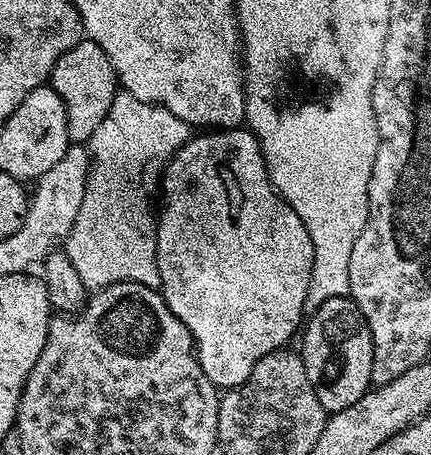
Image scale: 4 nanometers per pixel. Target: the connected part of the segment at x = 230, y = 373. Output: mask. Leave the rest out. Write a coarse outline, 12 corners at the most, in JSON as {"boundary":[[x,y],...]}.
{"boundary":[[249,127],[160,177],[156,262],[208,378],[306,312],[312,238]]}

